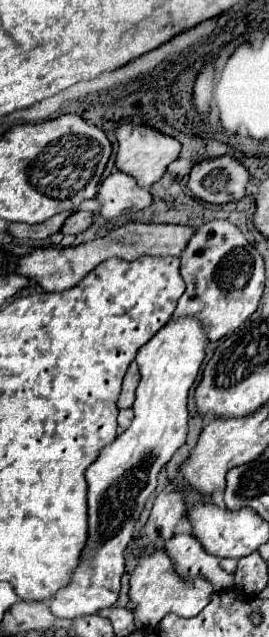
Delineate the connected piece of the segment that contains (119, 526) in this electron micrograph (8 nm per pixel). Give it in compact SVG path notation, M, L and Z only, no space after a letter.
M173 318L137 352L135 362L139 364L141 382L133 404L135 418L123 434L101 450L97 462L85 472L89 484L89 542L71 584L47 602L59 618L97 614L117 602L125 568L123 550L131 540L133 526L145 508L145 500L157 486L159 470L185 444L189 420L187 394L205 358L205 346L207 338L201 322L195 322L195 318Z

